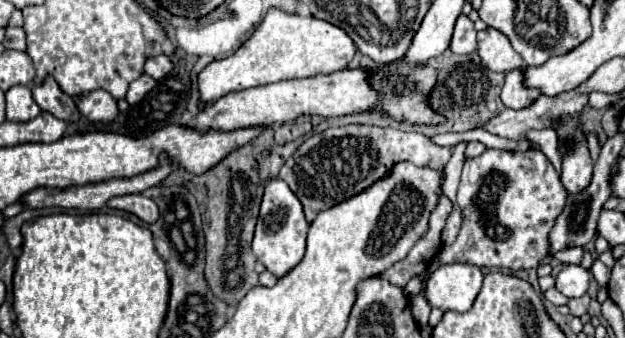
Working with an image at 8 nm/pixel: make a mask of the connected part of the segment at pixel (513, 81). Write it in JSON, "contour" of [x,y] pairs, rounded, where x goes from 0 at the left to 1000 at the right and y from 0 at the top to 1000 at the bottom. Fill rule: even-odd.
{"contour":[[[821,207],[808,225],[808,249],[802,266],[802,302],[808,320],[821,320],[821,325],[843,320],[862,284],[866,284],[862,266],[837,254],[837,207]]]}

